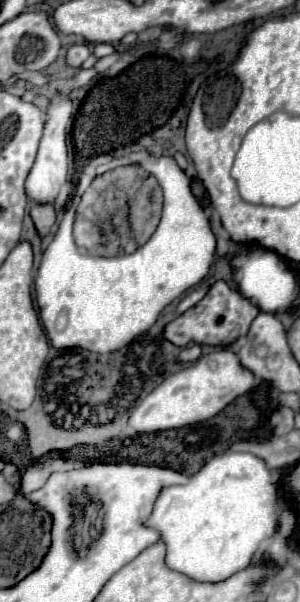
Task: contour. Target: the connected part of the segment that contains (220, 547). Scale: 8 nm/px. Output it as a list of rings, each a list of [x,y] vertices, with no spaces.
[[[224,452],[212,456],[190,482],[160,490],[146,526],[154,528],[166,544],[166,566],[196,582],[222,582],[232,574],[248,568],[260,550],[260,544],[278,532],[280,486],[274,482],[266,462],[250,452]]]

